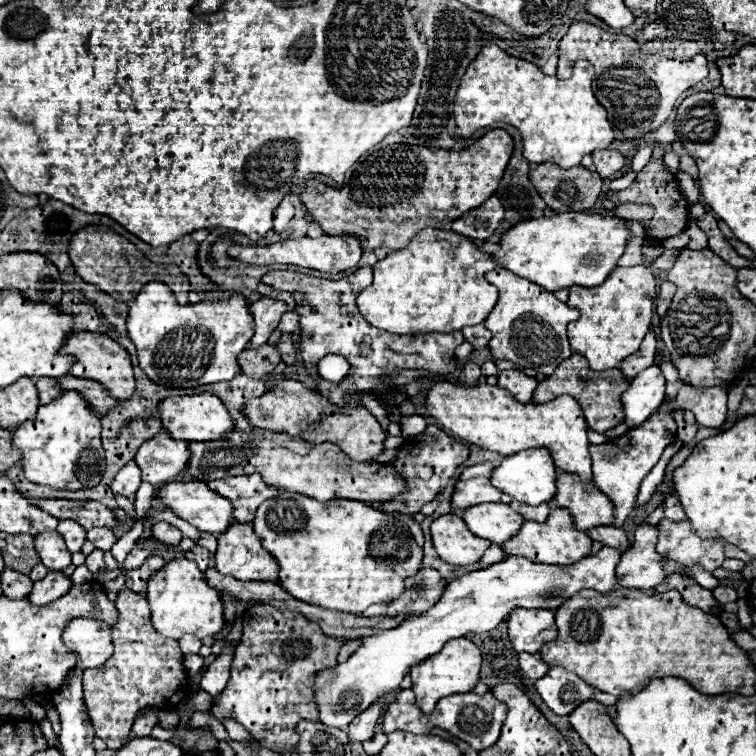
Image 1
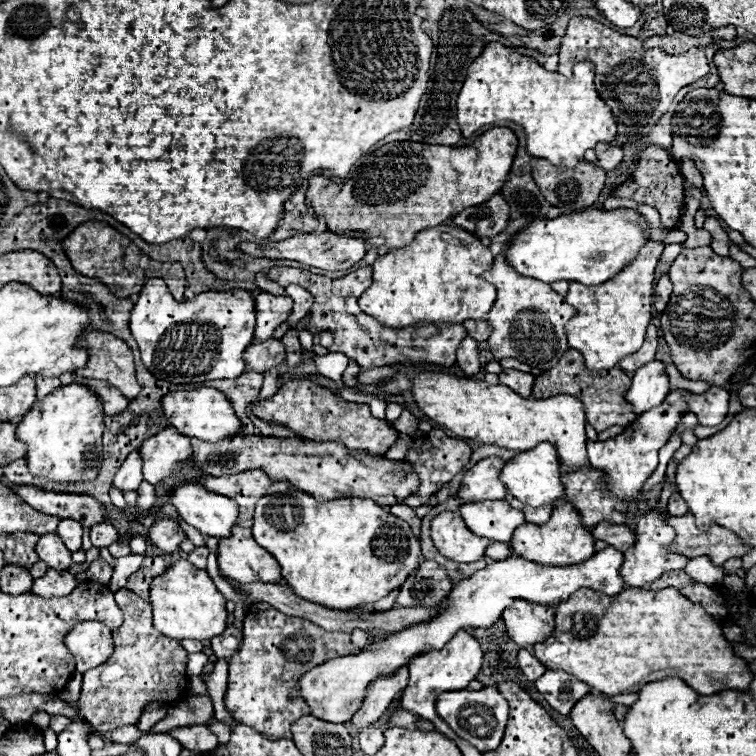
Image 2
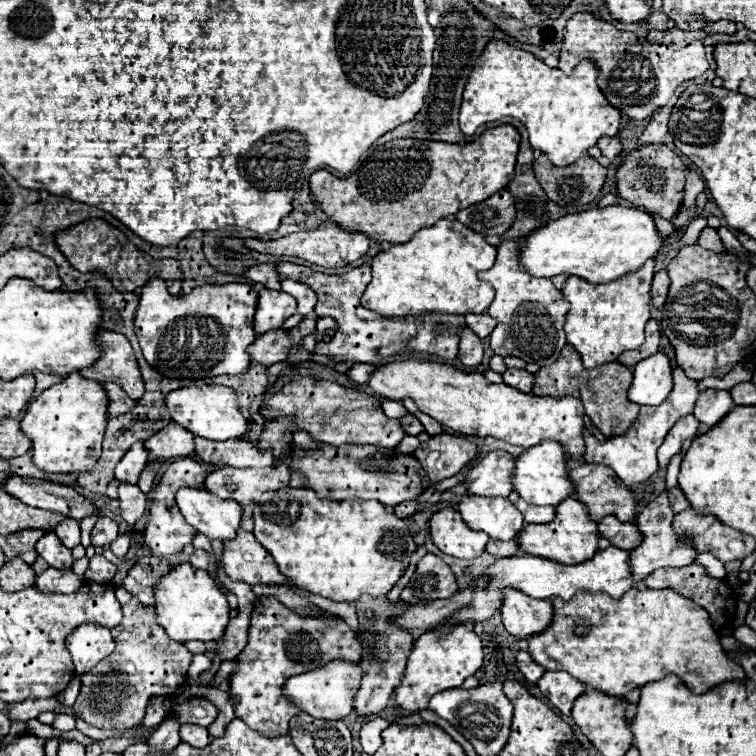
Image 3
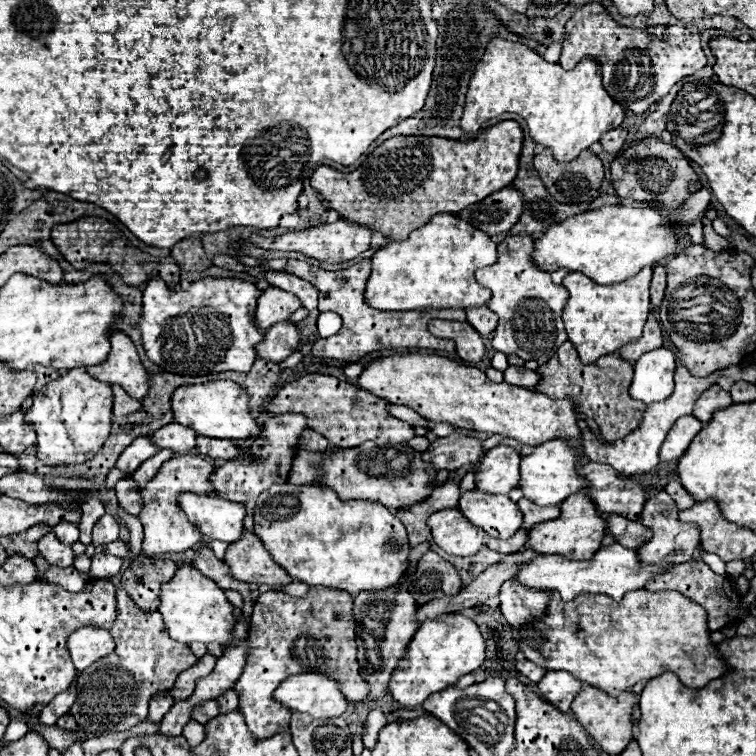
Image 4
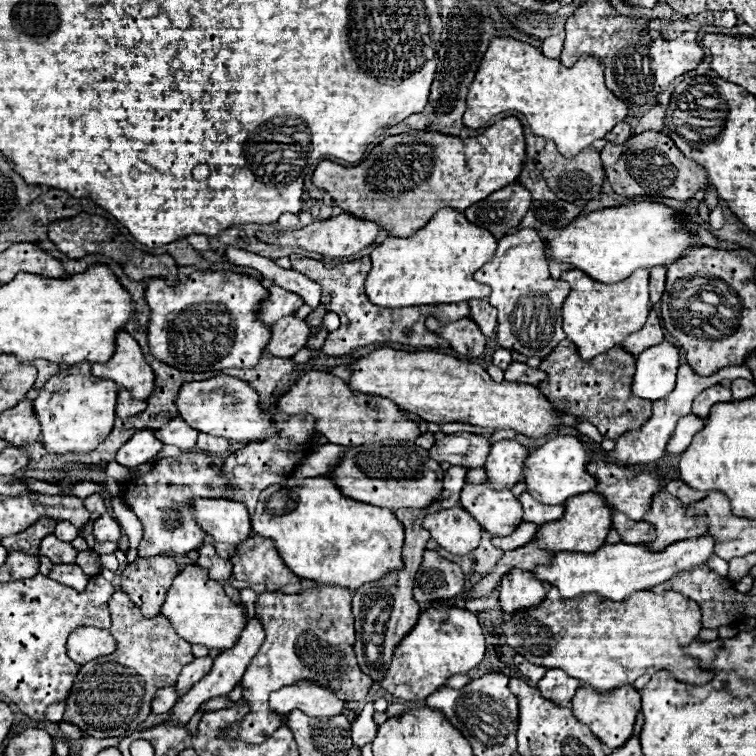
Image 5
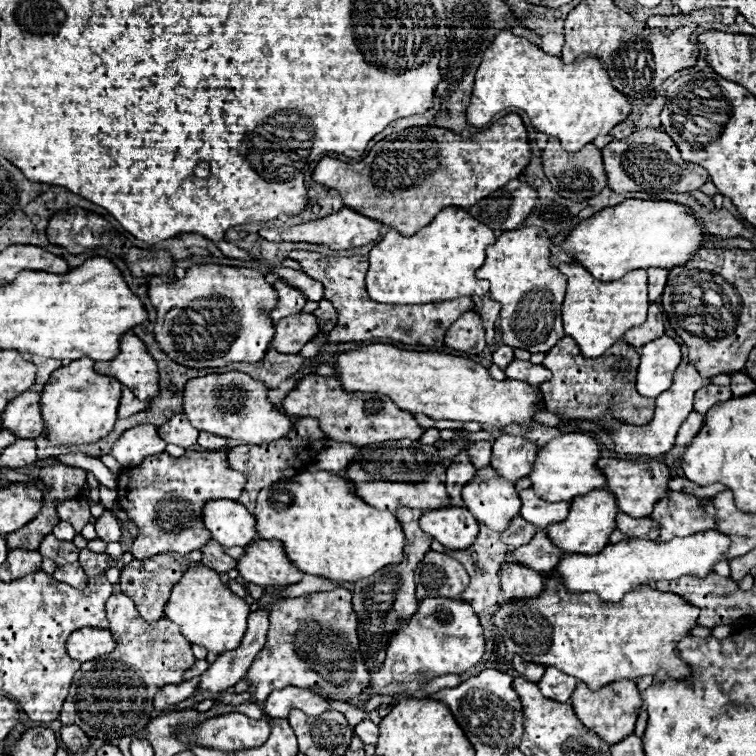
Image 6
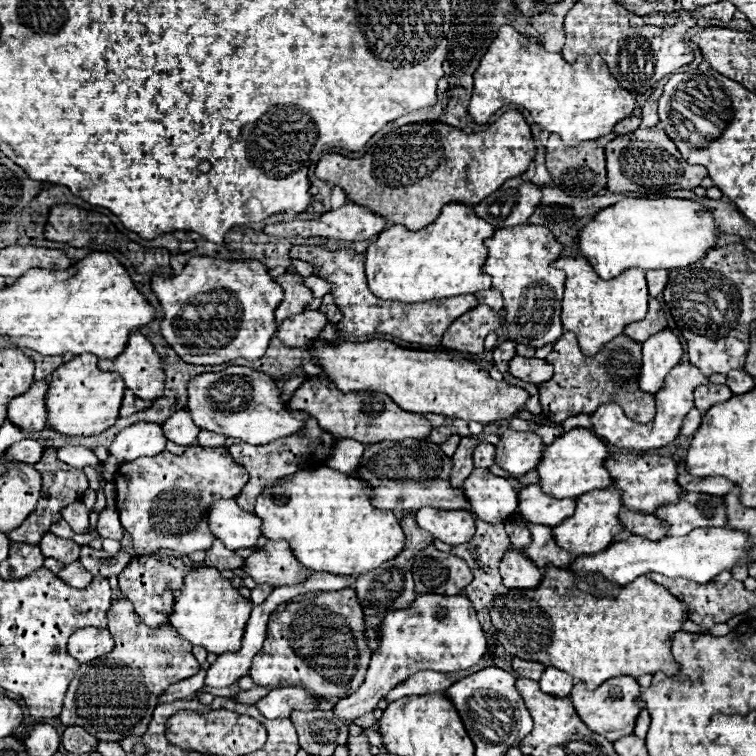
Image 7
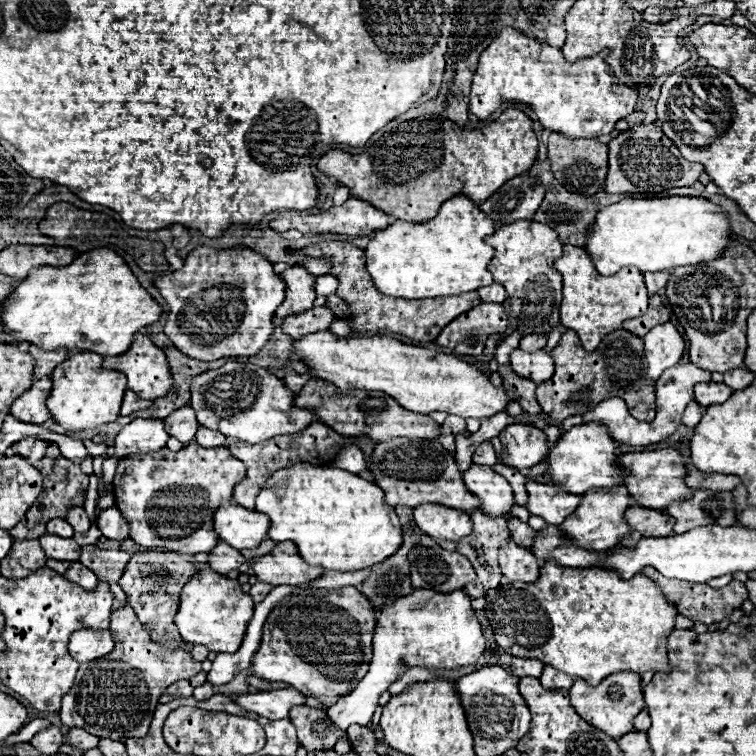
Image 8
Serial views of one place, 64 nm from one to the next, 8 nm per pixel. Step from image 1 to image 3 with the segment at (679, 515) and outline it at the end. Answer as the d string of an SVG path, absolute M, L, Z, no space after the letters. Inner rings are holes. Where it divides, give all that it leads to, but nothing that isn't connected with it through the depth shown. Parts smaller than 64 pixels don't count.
M670 488L668 490L668 498L670 498L670 504L672 504L672 510L678 514L678 512L684 512L686 508L690 508L690 502L686 500L686 496L682 494L680 488Z

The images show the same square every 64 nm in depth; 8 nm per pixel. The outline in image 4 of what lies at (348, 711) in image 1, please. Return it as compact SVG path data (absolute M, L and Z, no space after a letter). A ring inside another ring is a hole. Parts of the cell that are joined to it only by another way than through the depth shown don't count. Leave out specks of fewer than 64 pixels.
M612 544L612 546L600 548L590 560L578 560L578 562L566 560L562 556L536 556L536 558L528 560L524 566L520 566L518 572L512 578L516 582L520 582L522 586L532 588L532 590L558 592L564 602L570 602L572 598L576 598L582 592L606 594L606 596L610 596L610 598L614 598L618 602L618 600L624 598L626 592L644 588L646 582L652 576L656 576L658 572L662 572L664 568L668 568L668 564L642 566L636 560L636 550L626 550L624 546ZM298 674L286 678L276 690L276 700L312 718L338 718L348 708L340 684L326 674Z

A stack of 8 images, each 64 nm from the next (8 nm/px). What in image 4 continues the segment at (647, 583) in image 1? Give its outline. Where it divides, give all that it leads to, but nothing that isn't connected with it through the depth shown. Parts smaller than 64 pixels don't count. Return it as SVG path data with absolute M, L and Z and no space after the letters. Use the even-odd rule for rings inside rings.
M660 492L656 494L654 498L650 498L638 518L638 522L646 528L652 530L652 538L642 544L636 552L638 552L638 560L644 564L644 566L650 566L650 564L664 564L666 558L670 554L676 554L672 558L672 564L684 564L684 562L690 562L696 548L698 548L698 536L700 536L700 530L696 526L690 526L690 524L682 524L678 522L678 508L674 504L674 500L666 494L666 492Z

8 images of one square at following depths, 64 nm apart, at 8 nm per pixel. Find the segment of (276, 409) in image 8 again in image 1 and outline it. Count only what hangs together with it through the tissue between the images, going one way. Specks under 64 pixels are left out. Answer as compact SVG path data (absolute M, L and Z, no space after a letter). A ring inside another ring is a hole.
M198 394L198 396L174 396L166 398L158 404L160 420L164 430L174 440L184 442L206 442L206 440L218 440L222 434L230 432L234 428L234 422L220 402L220 398L214 398L212 394Z

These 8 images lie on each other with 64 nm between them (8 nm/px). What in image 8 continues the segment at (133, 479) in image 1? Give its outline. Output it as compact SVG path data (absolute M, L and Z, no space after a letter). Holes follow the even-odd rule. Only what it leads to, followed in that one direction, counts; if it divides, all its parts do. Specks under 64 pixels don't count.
M136 418L126 428L122 428L114 440L114 456L118 460L132 458L134 452L148 454L158 452L166 446L166 440L170 436L166 434L162 420L144 420Z

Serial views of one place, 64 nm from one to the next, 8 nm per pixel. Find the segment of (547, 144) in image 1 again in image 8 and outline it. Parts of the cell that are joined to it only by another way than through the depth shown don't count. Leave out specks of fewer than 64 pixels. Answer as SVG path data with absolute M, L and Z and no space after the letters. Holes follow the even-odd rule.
M506 26L480 56L472 80L470 112L478 120L486 120L502 102L522 102L536 112L538 122L546 130L566 134L566 138L576 140L610 134L618 120L634 112L638 92L614 82L614 72L604 62L606 54L568 62L558 48L540 44Z

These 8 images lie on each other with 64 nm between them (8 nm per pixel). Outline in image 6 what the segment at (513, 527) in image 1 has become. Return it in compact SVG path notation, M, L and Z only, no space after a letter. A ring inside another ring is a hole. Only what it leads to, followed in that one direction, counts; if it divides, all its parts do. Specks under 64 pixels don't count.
M500 478L468 482L462 490L462 500L478 522L496 532L504 532L520 516L520 498L514 484Z

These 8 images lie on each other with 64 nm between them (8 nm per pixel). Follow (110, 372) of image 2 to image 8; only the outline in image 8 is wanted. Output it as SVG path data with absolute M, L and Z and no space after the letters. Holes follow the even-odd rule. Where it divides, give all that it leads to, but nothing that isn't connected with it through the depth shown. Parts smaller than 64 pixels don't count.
M140 332L134 334L134 340L124 354L104 358L102 368L126 374L128 388L144 400L162 398L162 394L166 394L172 386L172 374L164 352Z

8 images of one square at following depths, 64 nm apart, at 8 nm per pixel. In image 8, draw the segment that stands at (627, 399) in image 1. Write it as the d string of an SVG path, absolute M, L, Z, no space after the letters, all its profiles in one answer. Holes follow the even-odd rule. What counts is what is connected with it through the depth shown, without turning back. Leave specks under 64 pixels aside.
M670 322L650 330L644 336L644 358L648 362L646 380L650 384L656 384L656 380L662 376L664 370L680 362L682 352L684 352L684 340Z

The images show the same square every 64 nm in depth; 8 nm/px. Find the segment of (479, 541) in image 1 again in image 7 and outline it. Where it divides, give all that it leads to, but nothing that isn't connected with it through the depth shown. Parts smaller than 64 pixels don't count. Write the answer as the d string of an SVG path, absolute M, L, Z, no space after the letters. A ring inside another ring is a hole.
M422 508L416 512L418 526L430 532L436 540L444 544L458 546L468 542L474 532L474 516L468 510L438 510L438 508Z

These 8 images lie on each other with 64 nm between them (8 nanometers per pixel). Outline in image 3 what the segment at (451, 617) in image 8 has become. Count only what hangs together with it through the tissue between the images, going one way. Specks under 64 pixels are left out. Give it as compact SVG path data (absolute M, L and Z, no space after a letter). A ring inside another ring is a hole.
M466 624L456 626L442 640L440 640L440 634L426 632L418 638L418 642L414 644L408 656L406 676L402 684L396 688L396 702L410 712L426 710L434 694L450 688L460 688L468 676L474 676L480 670L482 660L484 660L482 640Z

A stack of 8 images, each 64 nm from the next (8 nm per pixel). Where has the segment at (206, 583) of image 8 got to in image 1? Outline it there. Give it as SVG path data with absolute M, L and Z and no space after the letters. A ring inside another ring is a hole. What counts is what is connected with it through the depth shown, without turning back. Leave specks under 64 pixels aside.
M186 558L170 560L166 566L162 566L162 570L150 576L146 600L150 606L154 630L166 638L180 640L184 634L192 634L196 638L216 636L224 628L222 598L218 598L214 588L206 586L198 566Z

